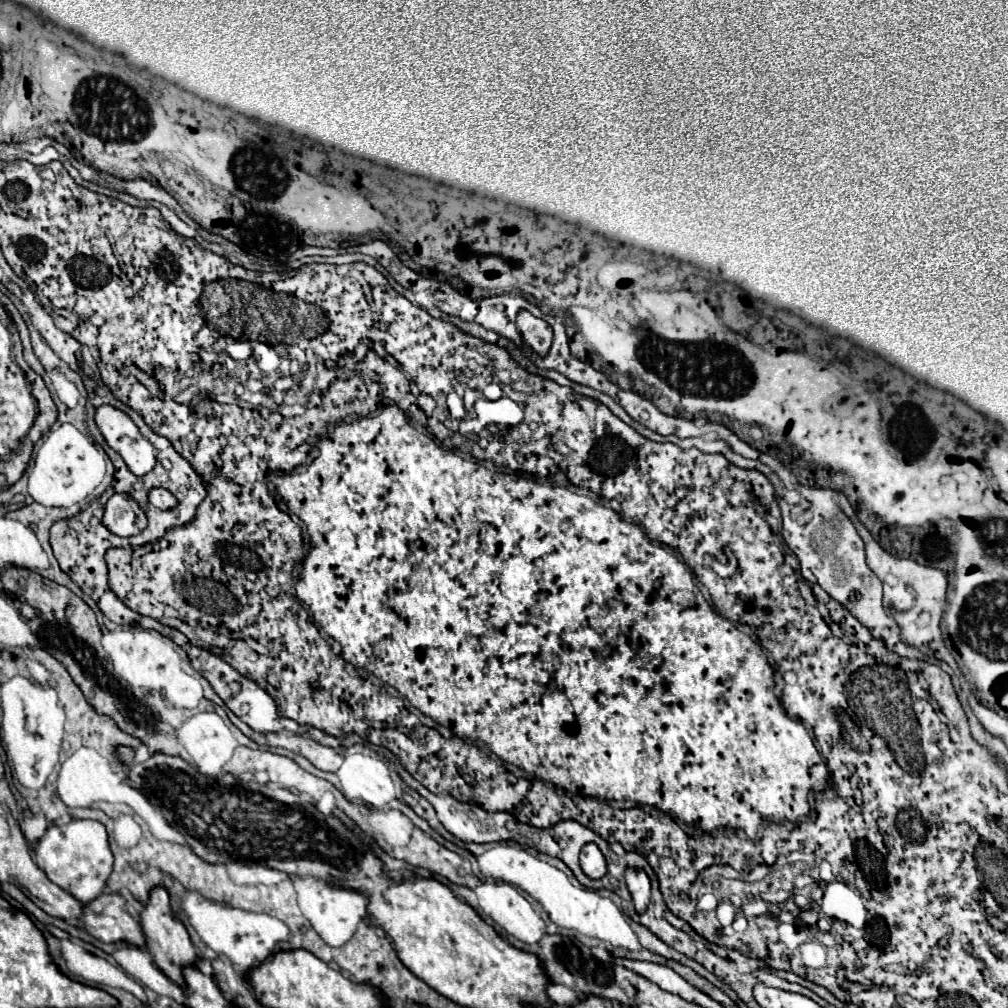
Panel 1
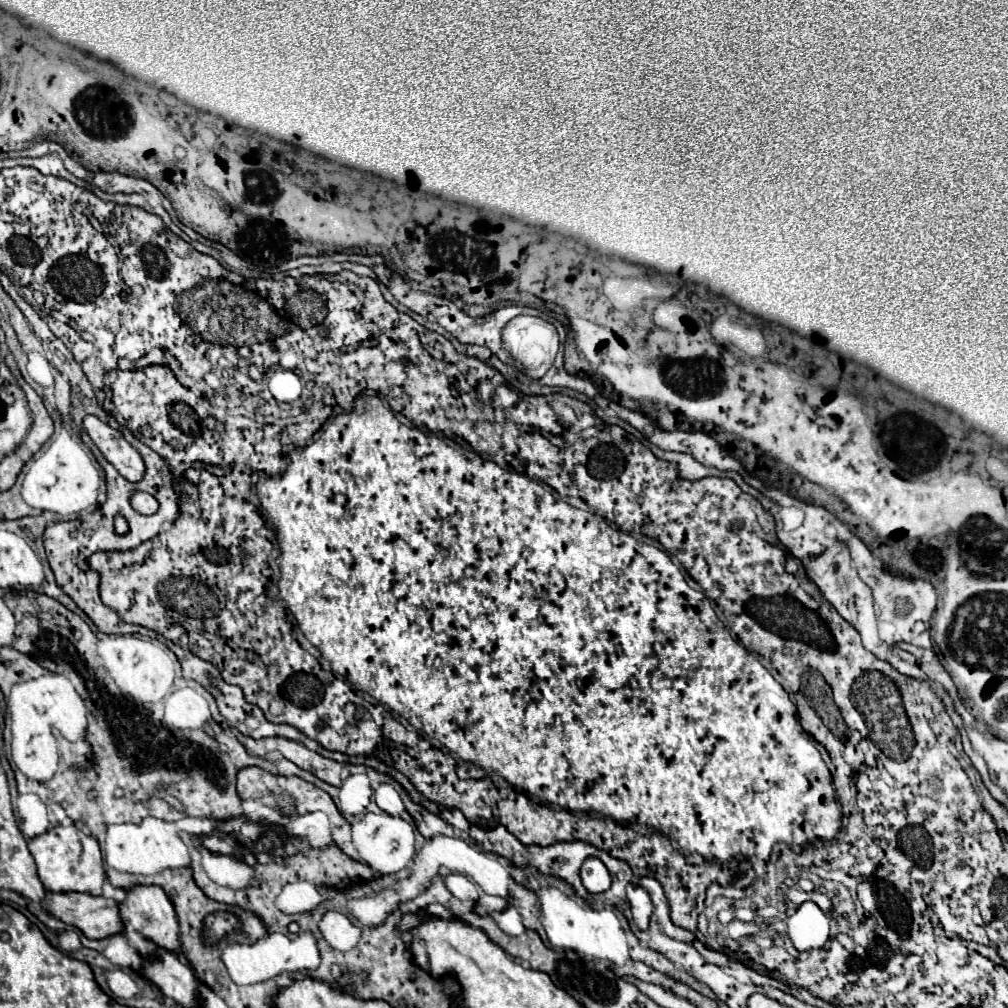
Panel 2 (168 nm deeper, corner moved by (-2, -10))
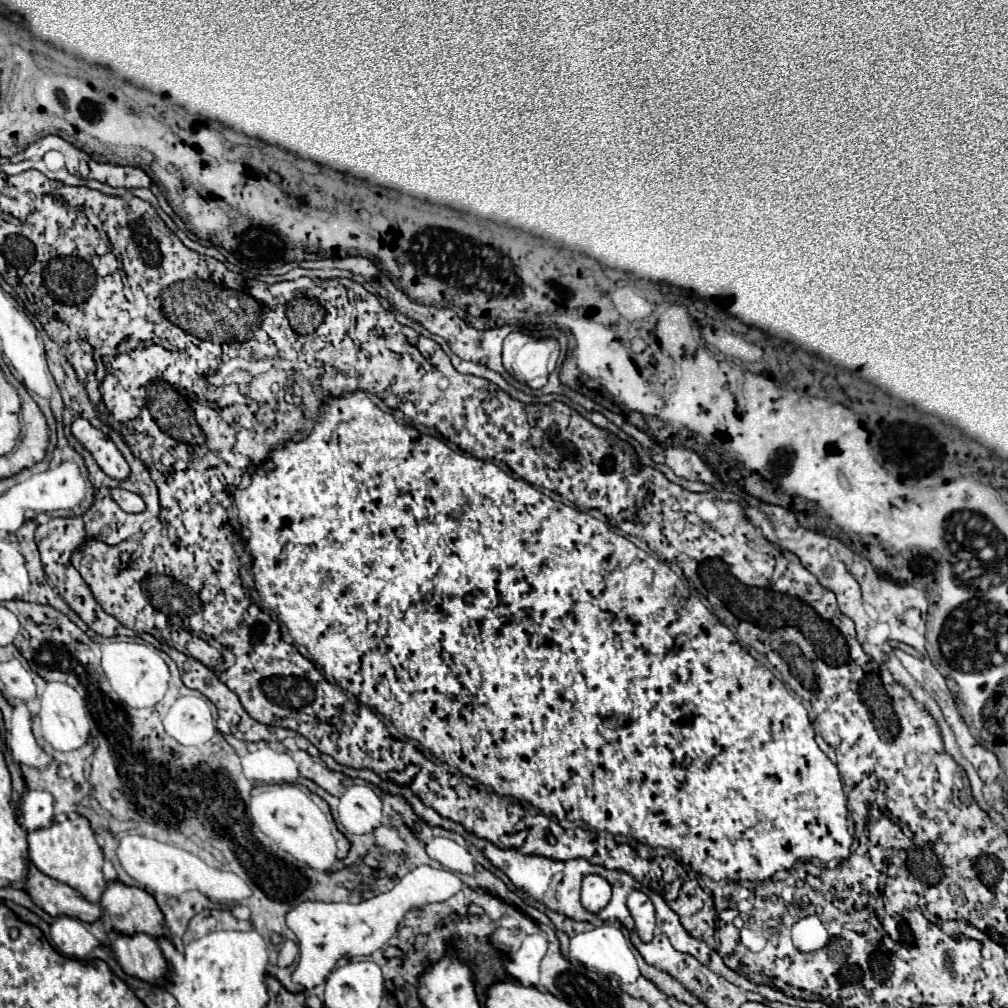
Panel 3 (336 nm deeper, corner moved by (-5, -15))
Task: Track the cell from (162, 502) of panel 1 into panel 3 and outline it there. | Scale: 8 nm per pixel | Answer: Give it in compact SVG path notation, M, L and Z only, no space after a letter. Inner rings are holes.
M114 489L114 501L126 511L126 513L142 513L146 509L142 497L138 493L130 493L124 489Z

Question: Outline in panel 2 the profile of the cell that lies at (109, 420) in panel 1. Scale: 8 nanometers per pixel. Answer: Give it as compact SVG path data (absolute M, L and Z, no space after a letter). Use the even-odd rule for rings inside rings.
M95 416L83 418L83 428L87 430L89 438L95 442L95 446L101 450L105 460L115 466L115 470L127 478L129 482L139 482L145 472L143 458L139 452L123 438L119 430L113 430L105 422L101 422Z

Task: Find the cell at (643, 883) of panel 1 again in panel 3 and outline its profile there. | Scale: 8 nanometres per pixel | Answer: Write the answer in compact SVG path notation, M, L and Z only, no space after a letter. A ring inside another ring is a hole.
M632 891L628 895L628 909L636 921L636 933L642 941L650 941L654 937L654 905L642 891Z

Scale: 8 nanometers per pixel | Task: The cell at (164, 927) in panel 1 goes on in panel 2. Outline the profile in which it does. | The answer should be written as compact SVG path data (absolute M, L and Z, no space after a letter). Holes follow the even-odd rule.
M133 886L127 890L123 902L119 902L119 916L123 918L123 934L141 956L153 954L157 948L165 948L169 952L179 952L179 922L173 910L171 900L159 886Z

